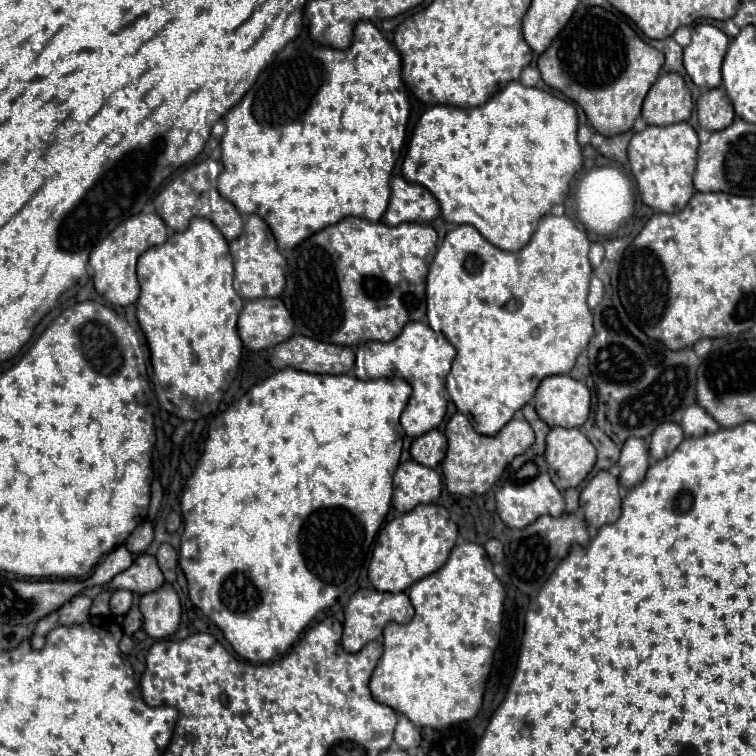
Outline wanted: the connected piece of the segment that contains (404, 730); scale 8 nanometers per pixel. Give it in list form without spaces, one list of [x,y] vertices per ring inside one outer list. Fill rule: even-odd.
[[[399,714],[397,726],[395,726],[395,744],[405,750],[413,750],[421,744],[421,734],[417,726],[403,714]]]

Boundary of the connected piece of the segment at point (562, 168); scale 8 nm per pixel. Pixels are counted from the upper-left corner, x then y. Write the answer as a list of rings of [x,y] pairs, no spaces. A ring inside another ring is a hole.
[[[509,82],[489,102],[477,108],[429,108],[413,130],[403,162],[403,176],[433,192],[447,222],[473,224],[493,246],[519,252],[537,230],[539,218],[549,214],[555,204],[563,204],[569,182],[582,167],[575,106],[551,92],[523,86],[521,82]]]

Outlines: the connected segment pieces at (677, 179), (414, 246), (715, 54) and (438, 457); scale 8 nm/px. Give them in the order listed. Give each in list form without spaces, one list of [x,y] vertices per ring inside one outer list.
[[[677,122],[677,124],[669,124],[669,126],[647,126],[643,132],[637,132],[631,138],[629,148],[627,148],[629,168],[633,172],[641,200],[647,206],[651,206],[657,212],[681,212],[681,208],[685,208],[685,204],[695,194],[693,174],[695,174],[695,166],[697,166],[697,148],[699,148],[697,132],[687,122]]]
[[[349,216],[309,236],[291,250],[287,286],[281,298],[293,314],[297,332],[303,336],[341,346],[369,340],[389,342],[401,334],[407,322],[425,320],[425,280],[435,252],[437,232],[427,224],[405,222],[399,226],[387,226],[385,222],[369,222]]]
[[[701,22],[691,26],[691,32],[689,28],[679,28],[673,34],[673,40],[683,48],[687,46],[683,64],[693,84],[707,90],[717,88],[721,84],[721,62],[725,58],[729,38],[713,24]]]
[[[431,430],[425,436],[419,436],[411,444],[411,456],[415,462],[429,468],[437,468],[447,454],[447,438],[439,430]]]

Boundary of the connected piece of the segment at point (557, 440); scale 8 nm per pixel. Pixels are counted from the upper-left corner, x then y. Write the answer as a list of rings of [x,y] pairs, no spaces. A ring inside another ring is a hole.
[[[551,428],[545,460],[559,490],[583,484],[597,462],[597,450],[579,428]]]

